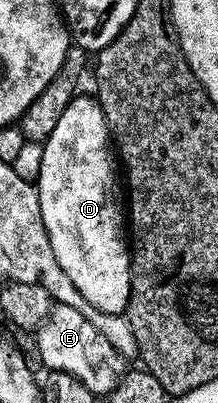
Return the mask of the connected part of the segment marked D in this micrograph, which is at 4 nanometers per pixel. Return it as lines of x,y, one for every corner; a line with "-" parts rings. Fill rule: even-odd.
78,94
69,102
67,109
63,109
63,117
59,117
55,129
51,129
51,137
47,137
42,146
35,186
41,220
47,229
51,249
55,249
55,261
59,261
63,273
71,277
71,285
75,285
75,289
91,301
94,312
120,316
129,303
131,293
127,215
123,210
123,187
119,182
119,167
111,146
109,126
103,109
92,94

